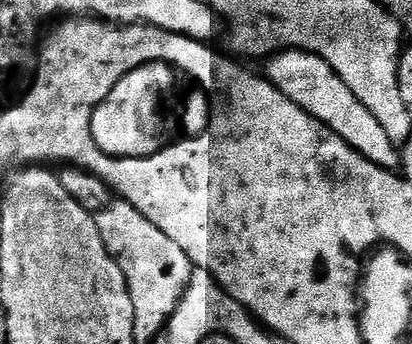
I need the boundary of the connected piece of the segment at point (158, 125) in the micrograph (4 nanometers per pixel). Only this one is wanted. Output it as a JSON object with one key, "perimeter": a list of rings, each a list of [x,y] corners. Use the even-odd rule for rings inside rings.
{"perimeter":[[[161,61],[140,64],[125,74],[92,111],[91,136],[99,150],[107,150],[107,138],[159,138],[167,133],[167,126],[155,108],[162,90],[174,82],[175,75],[173,66]]]}

